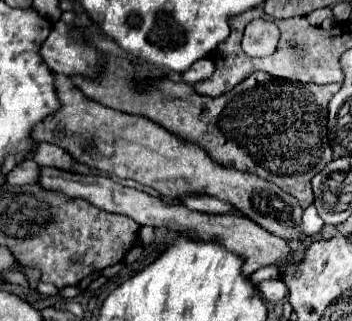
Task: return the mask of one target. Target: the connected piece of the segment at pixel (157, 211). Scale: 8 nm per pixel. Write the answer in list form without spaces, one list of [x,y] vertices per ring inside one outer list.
[[[42,169],[40,175],[40,185],[54,189],[54,191],[62,191],[68,197],[82,197],[86,201],[90,201],[92,205],[110,211],[110,213],[122,213],[122,215],[130,215],[134,221],[138,221],[140,225],[164,225],[170,227],[174,231],[190,231],[194,237],[204,239],[204,241],[220,241],[226,249],[246,257],[244,263],[244,275],[252,275],[254,271],[258,271],[260,267],[268,267],[268,265],[280,265],[288,259],[288,255],[292,253],[290,245],[268,233],[266,229],[262,229],[258,223],[250,221],[244,215],[208,215],[208,213],[200,213],[200,211],[190,211],[188,207],[182,207],[180,203],[164,203],[158,197],[146,195],[142,191],[130,189],[130,187],[122,187],[120,183],[114,183],[112,179],[100,177],[100,175],[78,175],[78,173],[68,173],[68,171],[60,171],[60,169]]]

